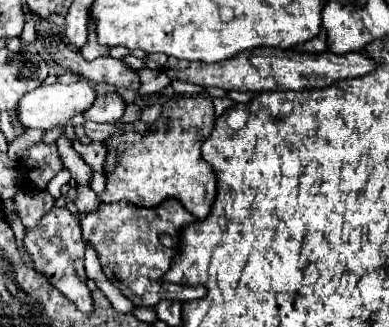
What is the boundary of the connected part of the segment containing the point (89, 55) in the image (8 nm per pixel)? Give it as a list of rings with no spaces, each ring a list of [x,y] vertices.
[[[94,30],[88,32],[88,42],[86,42],[86,46],[82,48],[82,56],[84,56],[86,60],[94,60],[94,58],[100,58],[100,56],[108,56],[108,46],[100,46],[100,44],[98,44]]]

